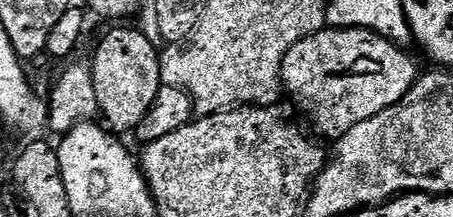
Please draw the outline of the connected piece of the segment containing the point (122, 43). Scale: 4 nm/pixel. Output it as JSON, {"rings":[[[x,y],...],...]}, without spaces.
{"rings":[[[124,26],[113,27],[116,28],[113,32],[106,33],[97,42],[96,53],[90,59],[99,119],[104,119],[105,129],[116,134],[131,133],[150,109],[148,76],[144,73],[144,67],[148,64],[152,44],[142,33],[120,27]]]}

